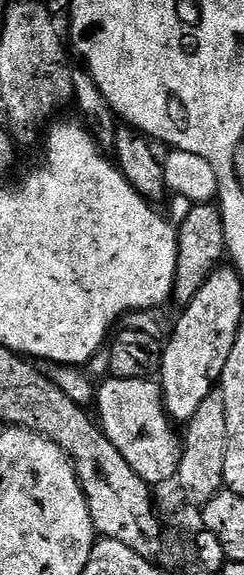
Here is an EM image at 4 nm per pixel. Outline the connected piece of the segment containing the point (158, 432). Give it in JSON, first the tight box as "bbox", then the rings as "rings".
{"bbox":[93,376,183,487],"rings":[[[108,376],[95,390],[93,409],[97,414],[97,424],[109,443],[113,443],[113,447],[125,455],[125,463],[137,471],[142,481],[158,487],[178,474],[183,442],[180,430],[175,430],[178,429],[176,422],[167,414],[163,387],[158,380]]]}

